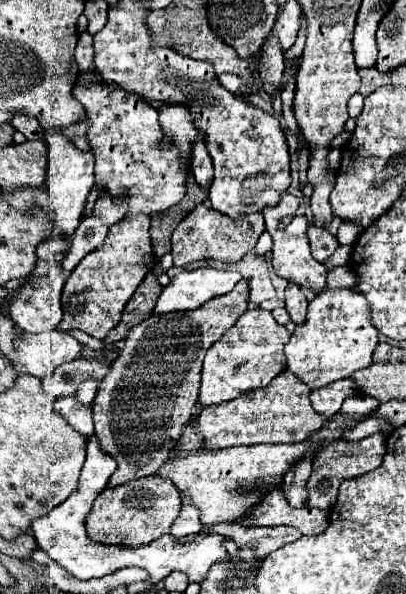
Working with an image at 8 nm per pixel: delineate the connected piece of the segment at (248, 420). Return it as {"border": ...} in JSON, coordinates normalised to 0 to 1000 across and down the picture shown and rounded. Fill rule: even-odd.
{"border":[[[697,623],[653,653],[618,657],[564,677],[500,684],[480,700],[475,724],[500,731],[500,758],[539,758],[594,747],[613,751],[643,744],[741,744],[741,737],[756,737],[771,724],[781,724],[781,717],[800,714],[800,707],[781,704],[781,694],[766,687],[761,663],[761,650],[751,650],[722,626]]]}

